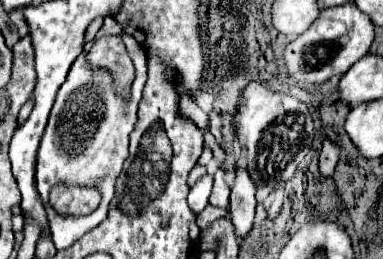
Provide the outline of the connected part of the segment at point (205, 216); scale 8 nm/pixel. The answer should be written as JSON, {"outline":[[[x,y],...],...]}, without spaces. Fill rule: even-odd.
{"outline":[[[206,206],[205,209],[197,215],[196,223],[201,230],[208,228],[217,218],[226,217],[227,210],[215,206]]]}

